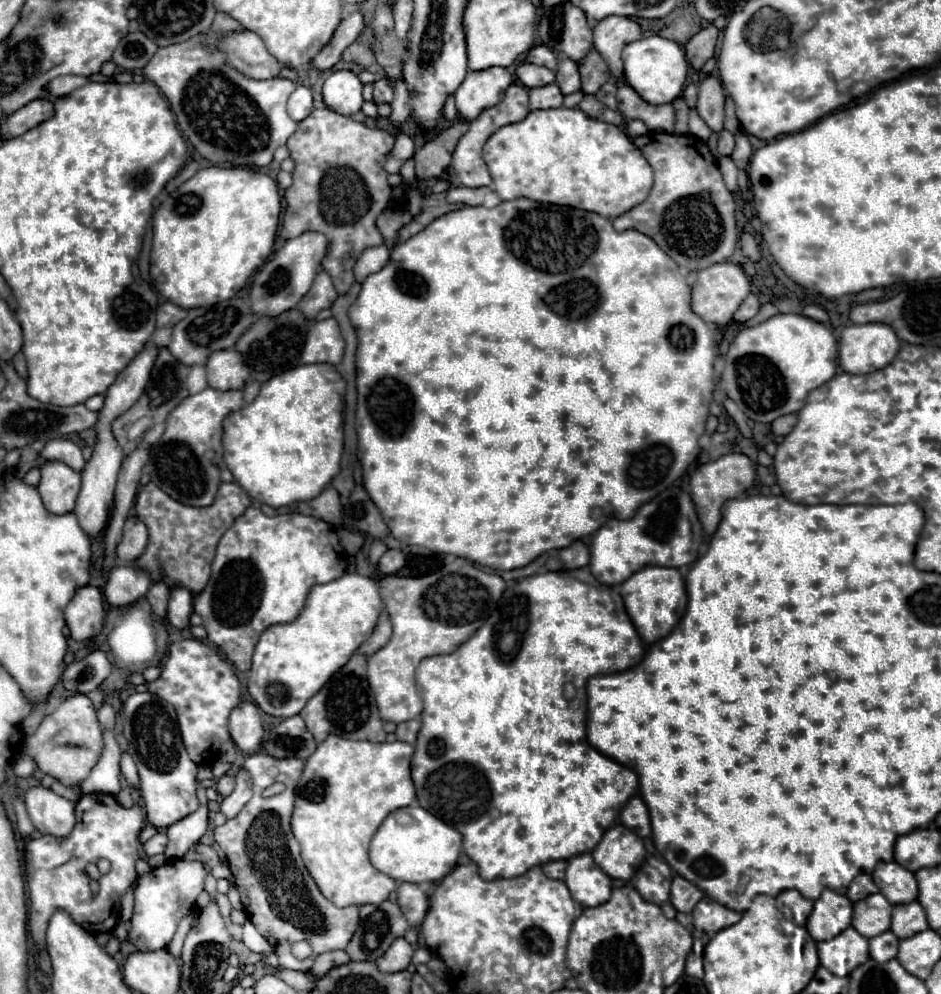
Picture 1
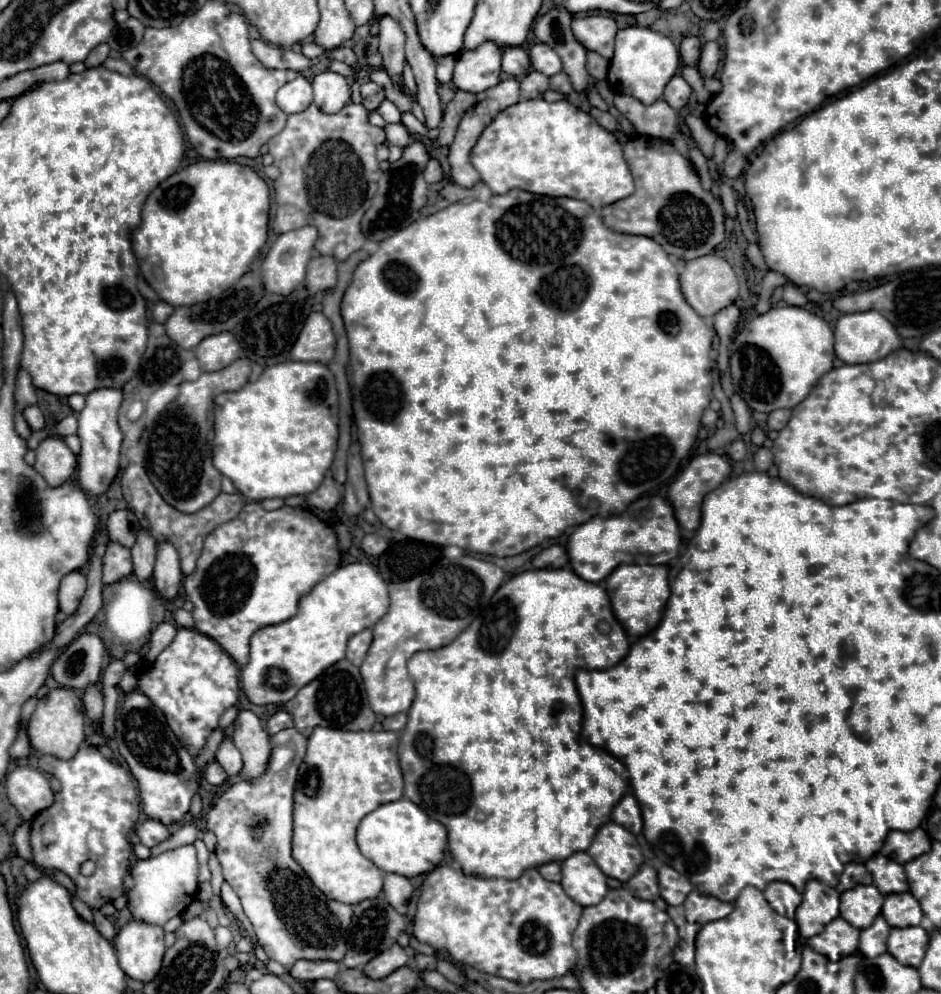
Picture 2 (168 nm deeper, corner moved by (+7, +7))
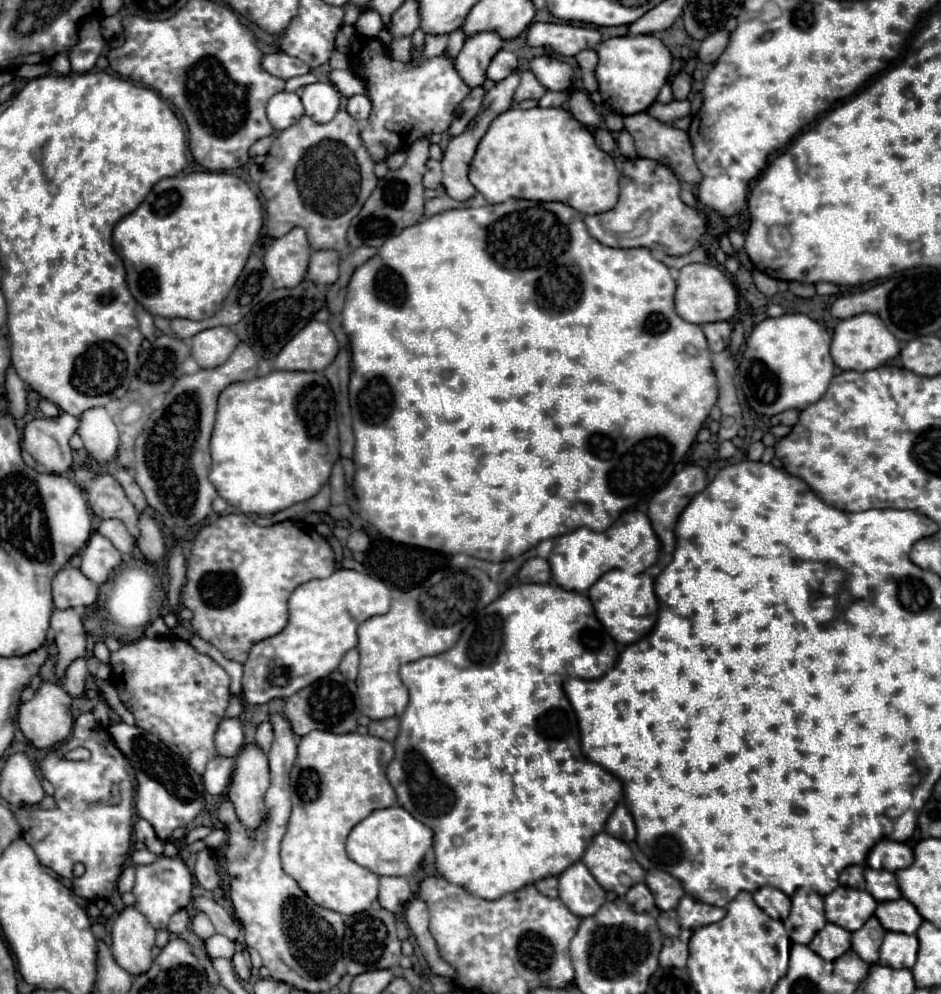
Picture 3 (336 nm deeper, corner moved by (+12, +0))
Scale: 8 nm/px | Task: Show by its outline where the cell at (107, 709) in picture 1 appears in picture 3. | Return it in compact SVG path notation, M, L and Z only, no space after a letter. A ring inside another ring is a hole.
M55 609L51 615L51 629L55 635L55 647L57 647L57 665L55 665L55 675L59 679L65 677L67 667L77 661L87 657L87 633L83 629L81 617L73 609L59 611Z

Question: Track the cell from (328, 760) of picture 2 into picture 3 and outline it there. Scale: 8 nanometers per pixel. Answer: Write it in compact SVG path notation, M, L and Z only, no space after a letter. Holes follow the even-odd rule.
M317 729L315 733L307 733L307 737L301 737L299 741L299 755L291 771L293 811L287 825L287 833L281 841L281 863L285 873L289 873L317 905L333 909L341 915L361 913L363 909L369 909L371 903L377 899L379 877L347 857L345 841L351 829L369 813L393 807L397 803L395 791L385 775L385 769L393 755L395 751L389 741L361 733L335 735Z

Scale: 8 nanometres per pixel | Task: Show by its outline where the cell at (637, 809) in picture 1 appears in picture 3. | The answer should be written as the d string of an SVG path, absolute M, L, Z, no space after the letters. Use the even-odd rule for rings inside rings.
M619 803L615 807L615 811L611 813L611 817L605 825L605 831L611 833L613 837L619 837L621 841L627 841L627 843L631 843L635 839L635 823L633 823L629 809L623 803Z

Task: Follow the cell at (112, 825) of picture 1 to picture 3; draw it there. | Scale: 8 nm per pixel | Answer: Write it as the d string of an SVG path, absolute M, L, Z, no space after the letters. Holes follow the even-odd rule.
M81 713L77 717L73 735L55 751L39 763L41 773L55 787L57 809L17 809L19 825L23 825L23 839L33 847L39 861L53 869L59 877L73 883L75 895L95 901L111 899L117 889L117 879L123 871L131 847L131 829L133 829L133 799L135 787L127 771L127 761L111 741L105 727L101 727L93 713ZM87 747L91 751L89 761L71 761L63 755L71 749ZM119 791L121 801L111 805L111 793ZM83 863L85 875L75 877L73 865Z

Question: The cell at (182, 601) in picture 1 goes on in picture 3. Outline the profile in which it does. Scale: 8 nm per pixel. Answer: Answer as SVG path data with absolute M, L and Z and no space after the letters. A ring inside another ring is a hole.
M141 515L139 517L139 529L141 529L141 537L137 541L137 547L139 547L141 555L149 563L159 563L163 557L167 557L169 549L167 549L167 543L163 539L163 531L153 521L153 517Z

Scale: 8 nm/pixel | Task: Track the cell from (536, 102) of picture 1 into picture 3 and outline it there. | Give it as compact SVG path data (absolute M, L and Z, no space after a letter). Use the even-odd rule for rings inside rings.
M523 71L521 83L519 83L515 97L513 97L513 107L517 107L525 99L541 99L545 95L545 91L547 89L543 85L539 85L539 81L535 79L535 75L531 71Z

